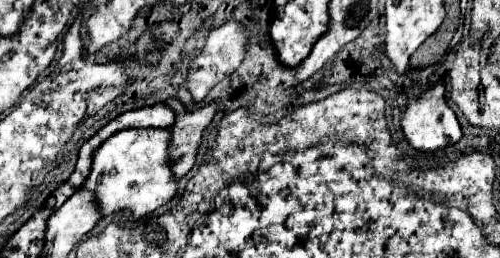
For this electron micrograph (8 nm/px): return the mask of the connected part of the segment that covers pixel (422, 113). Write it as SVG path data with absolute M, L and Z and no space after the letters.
M437 83L433 89L425 91L419 99L409 101L407 111L401 119L401 129L407 143L417 151L439 151L445 147L455 145L461 139L461 125L457 121L455 111L445 101L445 87Z

